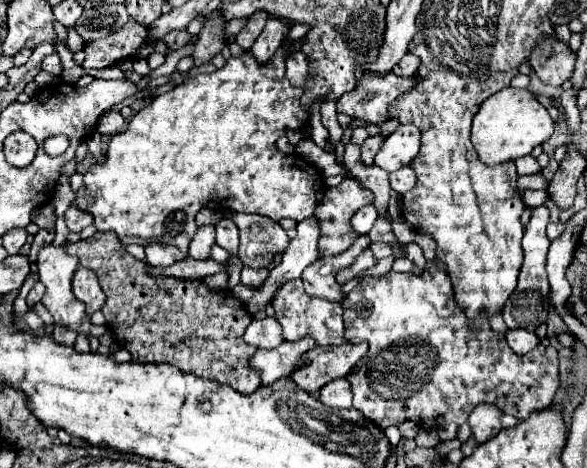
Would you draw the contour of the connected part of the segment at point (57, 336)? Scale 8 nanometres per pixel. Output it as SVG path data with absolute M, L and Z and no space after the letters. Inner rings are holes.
M55 325L55 331L53 331L53 339L61 345L73 345L75 343L75 331L69 331L65 327L59 327Z

